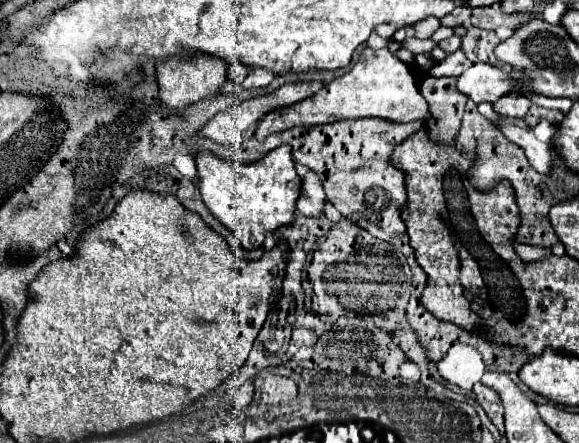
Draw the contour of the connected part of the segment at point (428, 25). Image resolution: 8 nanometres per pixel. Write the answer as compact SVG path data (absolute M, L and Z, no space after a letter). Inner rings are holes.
M429 17L419 21L414 25L415 36L420 39L428 39L433 32L441 26L440 20L435 17Z

